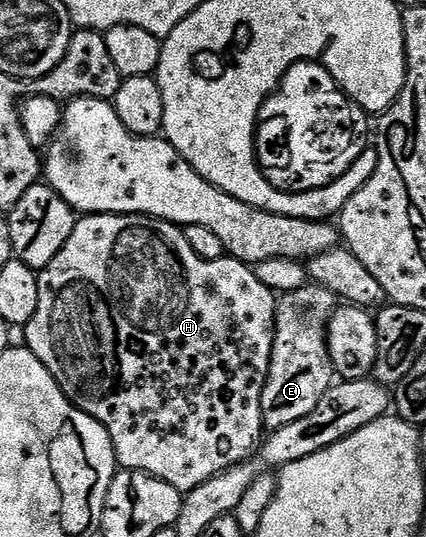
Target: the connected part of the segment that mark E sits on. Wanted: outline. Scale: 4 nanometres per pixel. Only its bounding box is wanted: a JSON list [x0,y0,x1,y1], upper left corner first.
[260,284,338,432]

